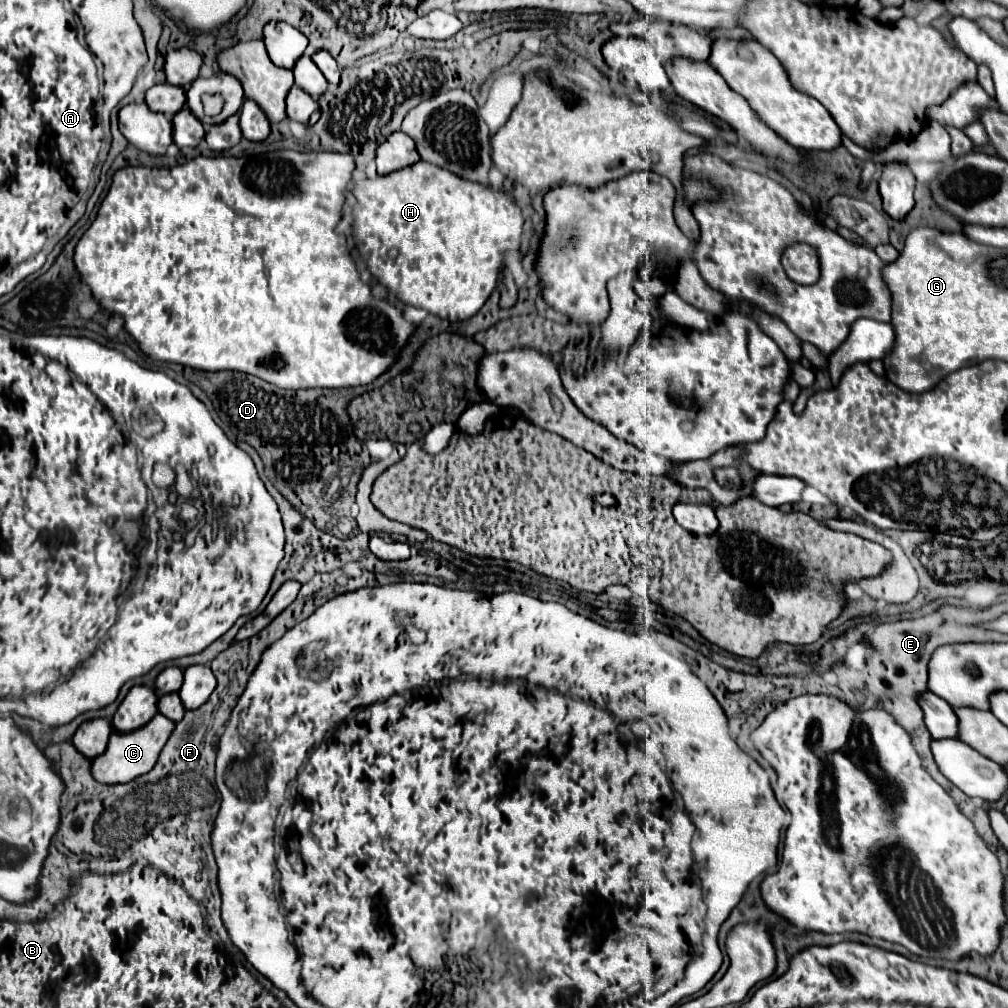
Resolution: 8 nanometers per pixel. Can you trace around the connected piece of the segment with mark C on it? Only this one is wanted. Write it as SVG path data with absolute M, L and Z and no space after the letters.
M155 714L155 718L149 720L149 724L131 730L131 732L113 732L107 744L107 750L103 754L99 754L97 758L93 758L93 778L97 778L97 782L103 784L125 784L131 782L133 778L149 772L155 762L157 756L161 752L161 748L165 746L165 742L169 740L171 732L175 728L175 722L169 720L163 714Z

